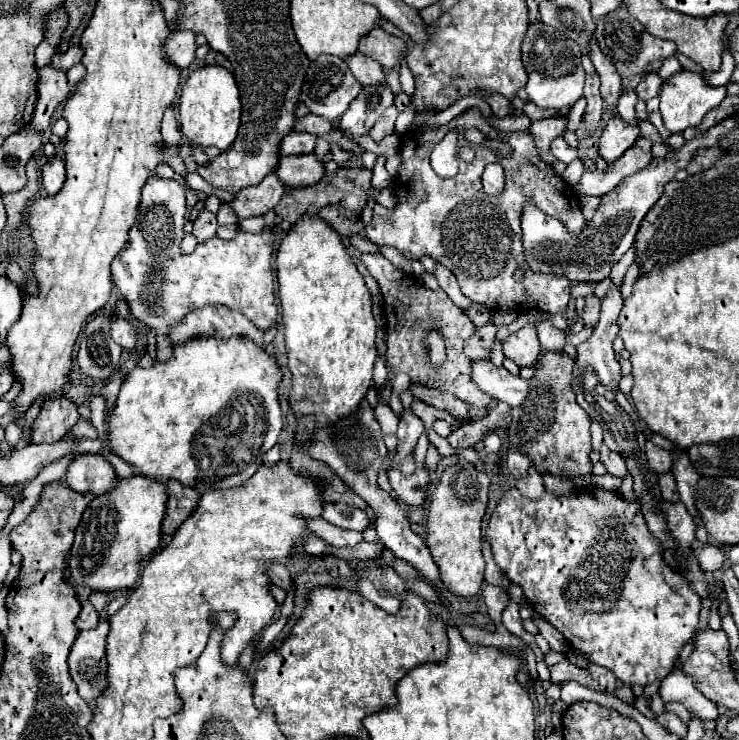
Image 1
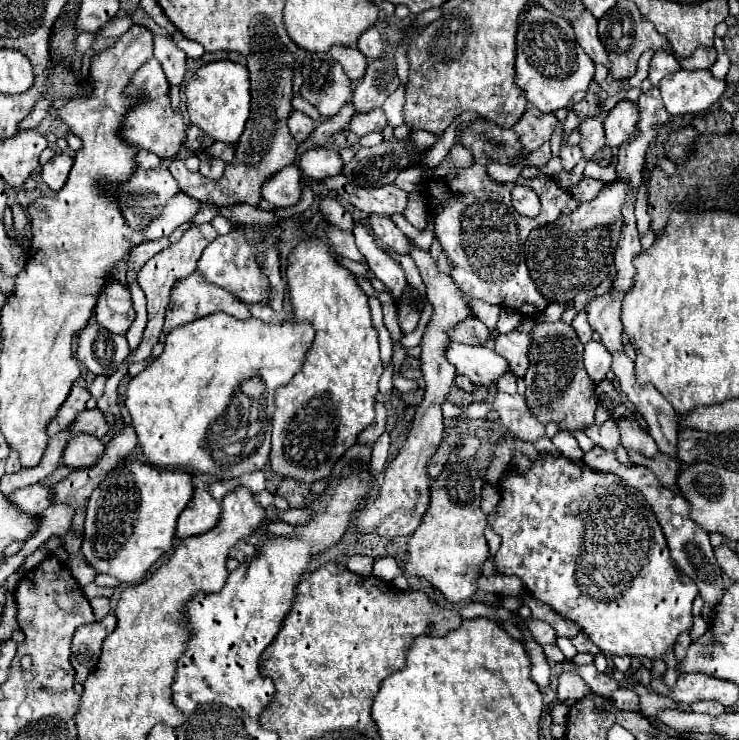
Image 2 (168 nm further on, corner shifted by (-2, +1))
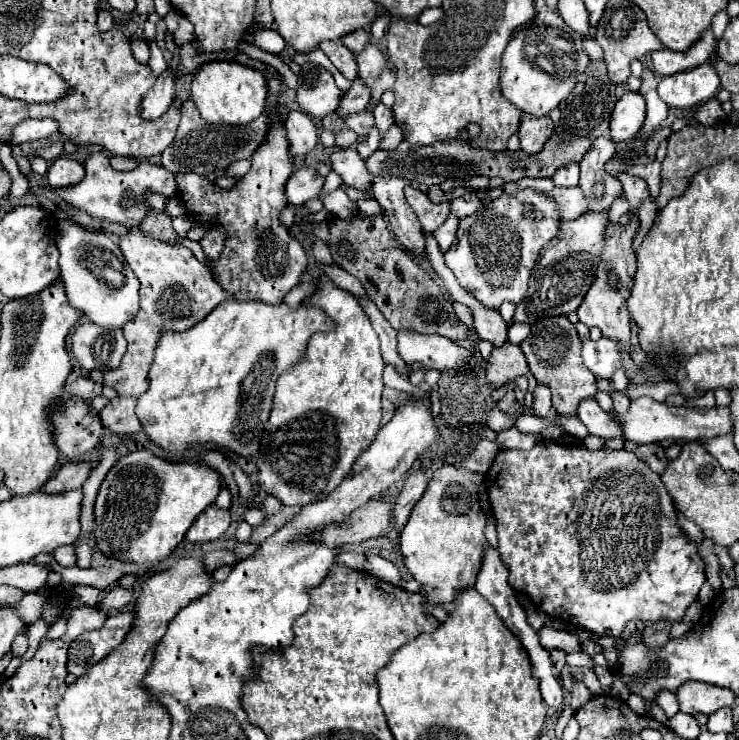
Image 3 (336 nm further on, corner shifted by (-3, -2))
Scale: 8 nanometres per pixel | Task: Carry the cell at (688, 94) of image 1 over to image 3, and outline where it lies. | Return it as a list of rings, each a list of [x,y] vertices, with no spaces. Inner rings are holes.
[[[712,64],[676,72],[660,80],[658,94],[670,108],[692,108],[716,96],[720,78]]]

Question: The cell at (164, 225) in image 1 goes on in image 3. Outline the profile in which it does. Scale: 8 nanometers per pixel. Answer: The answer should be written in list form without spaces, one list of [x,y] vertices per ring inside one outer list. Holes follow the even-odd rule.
[[[96,152],[86,160],[84,168],[86,168],[86,176],[74,186],[58,188],[56,196],[62,198],[64,202],[68,202],[70,206],[76,206],[76,208],[84,210],[90,216],[123,224],[128,230],[140,226],[151,210],[142,205],[144,204],[142,196],[144,196],[146,188],[162,192],[164,196],[170,196],[170,198],[178,194],[174,176],[170,176],[170,172],[166,168],[162,168],[158,164],[152,164],[148,160],[142,160],[140,166],[132,172],[118,172],[110,166],[108,156],[104,156],[102,152]]]

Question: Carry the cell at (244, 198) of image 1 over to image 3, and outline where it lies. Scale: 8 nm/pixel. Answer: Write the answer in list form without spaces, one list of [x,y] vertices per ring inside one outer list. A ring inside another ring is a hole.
[[[302,166],[286,182],[288,204],[302,206],[304,202],[318,198],[322,192],[322,186],[324,186],[324,176],[318,176],[318,172],[314,168]]]

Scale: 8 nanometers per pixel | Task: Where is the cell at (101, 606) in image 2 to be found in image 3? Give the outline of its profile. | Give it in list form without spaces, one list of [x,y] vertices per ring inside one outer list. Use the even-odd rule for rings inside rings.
[[[116,586],[116,588],[112,588],[112,590],[106,594],[106,598],[104,598],[104,600],[98,604],[98,608],[100,608],[100,610],[122,608],[122,606],[130,604],[130,600],[132,600],[132,590]]]

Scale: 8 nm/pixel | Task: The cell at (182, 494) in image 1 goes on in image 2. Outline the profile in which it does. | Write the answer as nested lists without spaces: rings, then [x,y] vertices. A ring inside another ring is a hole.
[[[195,489],[191,501],[187,503],[187,507],[181,511],[179,521],[177,521],[177,537],[185,539],[191,535],[201,535],[209,529],[215,527],[215,523],[219,521],[219,501],[215,501],[207,489]]]

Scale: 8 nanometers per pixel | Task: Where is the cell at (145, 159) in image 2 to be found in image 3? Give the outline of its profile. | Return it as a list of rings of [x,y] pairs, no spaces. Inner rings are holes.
[[[110,156],[110,164],[116,170],[134,170],[140,161],[140,159],[126,158],[126,156]]]

